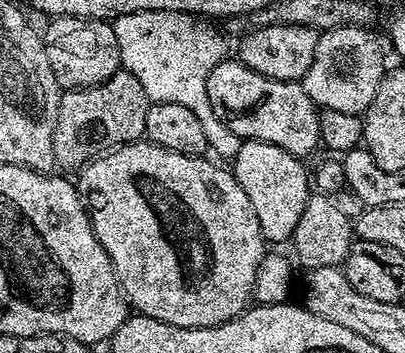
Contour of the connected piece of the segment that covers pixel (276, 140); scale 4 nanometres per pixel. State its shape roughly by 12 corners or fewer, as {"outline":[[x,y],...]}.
{"outline":[[222,59],[215,117],[242,141],[318,150],[321,111],[300,82]]}

